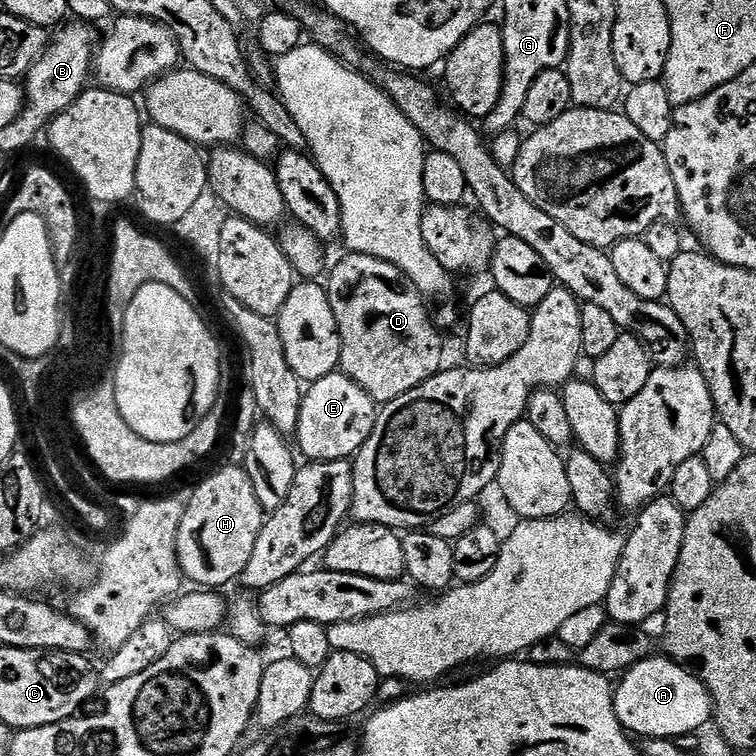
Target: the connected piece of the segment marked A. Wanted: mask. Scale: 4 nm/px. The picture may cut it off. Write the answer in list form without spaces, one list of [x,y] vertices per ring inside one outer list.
[[[659,654],[660,656],[648,656],[637,659],[633,668],[628,669],[619,677],[614,688],[614,699],[616,701],[616,713],[618,722],[625,732],[636,738],[662,738],[663,740],[676,740],[682,735],[697,733],[700,726],[713,719],[714,709],[712,707],[712,696],[708,688],[702,683],[695,672],[687,669],[682,664],[677,664],[671,656]]]

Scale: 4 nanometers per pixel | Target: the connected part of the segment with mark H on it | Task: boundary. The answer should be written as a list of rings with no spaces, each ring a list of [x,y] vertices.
[[[225,466],[212,472],[192,492],[184,504],[184,517],[178,526],[176,553],[181,573],[204,590],[220,590],[223,584],[239,581],[254,542],[262,530],[266,513],[254,494],[254,482],[240,466]]]

